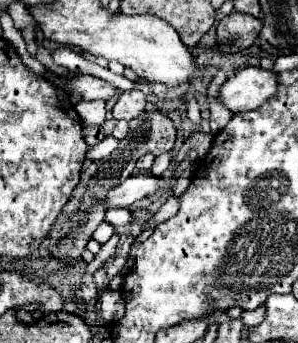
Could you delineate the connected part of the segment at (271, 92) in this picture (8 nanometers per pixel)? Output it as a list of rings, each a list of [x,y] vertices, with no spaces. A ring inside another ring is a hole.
[[[241,68],[221,86],[221,98],[231,112],[255,110],[279,92],[279,80],[273,70]]]

